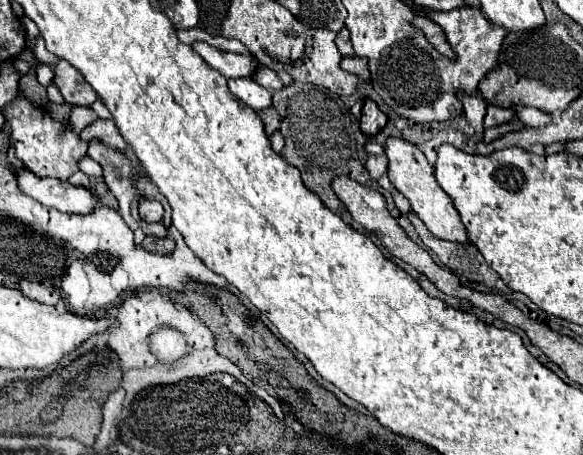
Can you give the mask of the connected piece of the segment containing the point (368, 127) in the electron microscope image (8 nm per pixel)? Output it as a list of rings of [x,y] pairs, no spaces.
[[[365,99],[365,105],[361,109],[361,129],[363,129],[363,133],[375,135],[385,127],[385,123],[387,123],[387,115],[379,111],[375,101]]]

